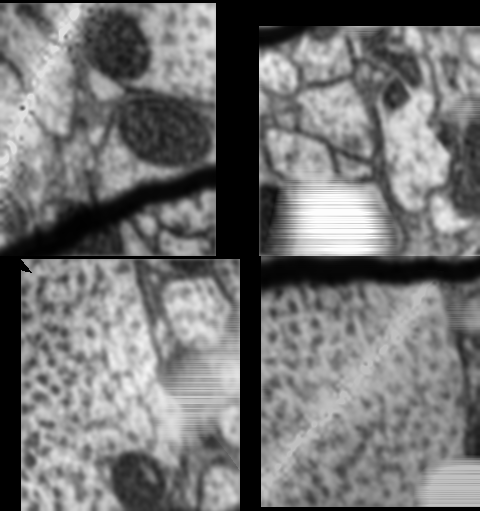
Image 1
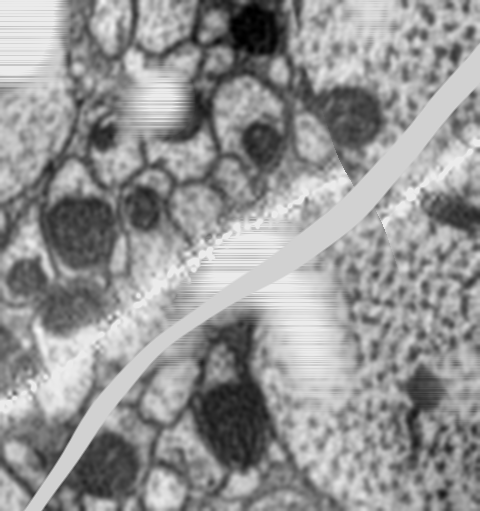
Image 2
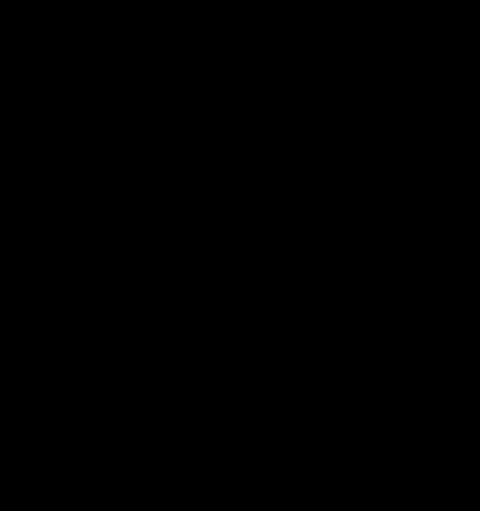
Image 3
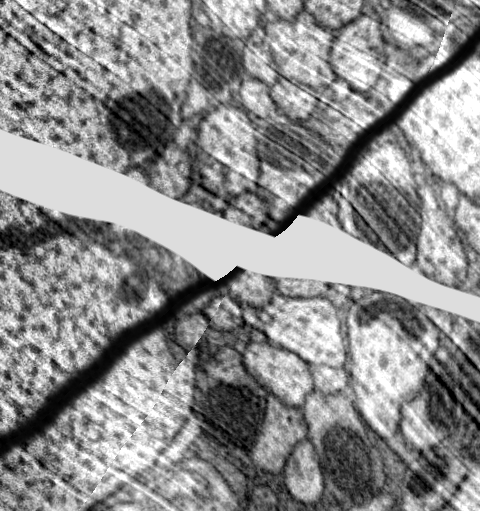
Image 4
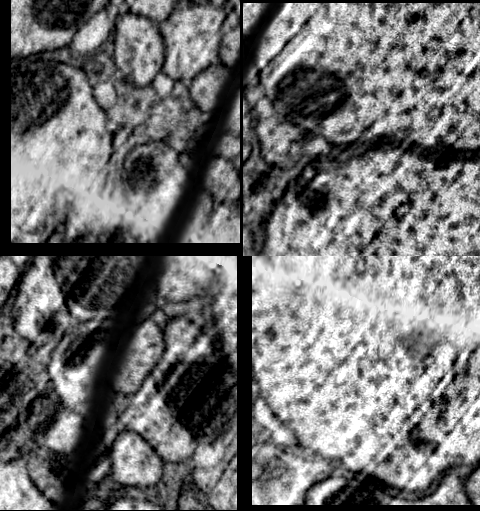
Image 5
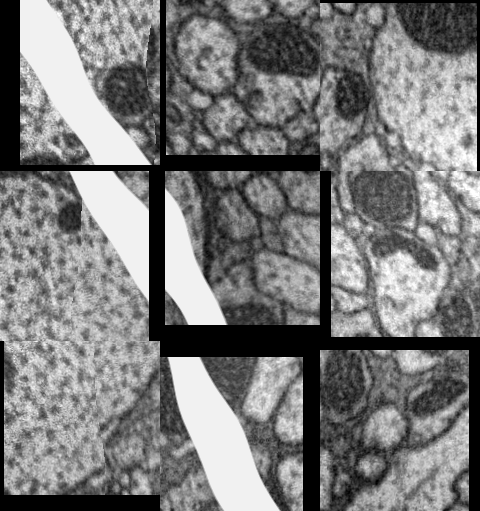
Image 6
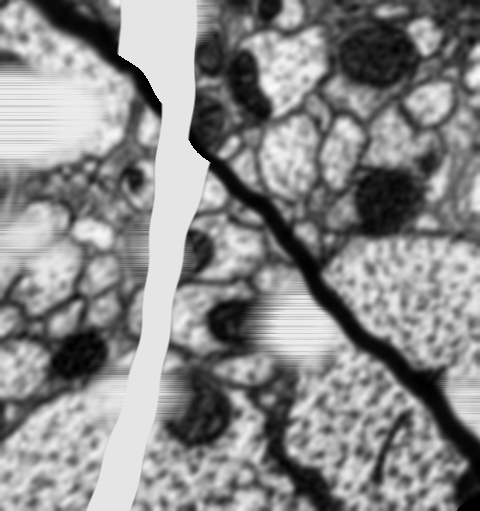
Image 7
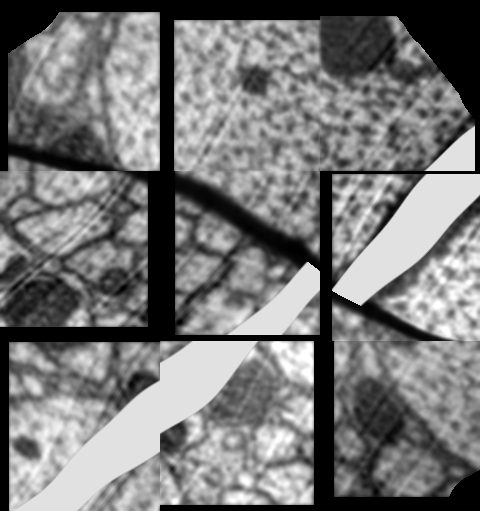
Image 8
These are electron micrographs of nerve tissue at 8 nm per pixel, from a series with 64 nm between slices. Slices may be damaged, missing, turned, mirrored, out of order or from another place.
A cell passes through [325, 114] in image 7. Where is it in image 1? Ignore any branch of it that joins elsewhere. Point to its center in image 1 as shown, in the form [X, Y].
[349, 170]

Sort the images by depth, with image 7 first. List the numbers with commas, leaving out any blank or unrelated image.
7, 2, 5, 4, 8, 6, 1

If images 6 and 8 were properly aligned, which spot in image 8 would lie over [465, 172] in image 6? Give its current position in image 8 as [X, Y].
[15, 399]

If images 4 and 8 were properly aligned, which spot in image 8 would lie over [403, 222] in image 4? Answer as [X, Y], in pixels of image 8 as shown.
[21, 312]

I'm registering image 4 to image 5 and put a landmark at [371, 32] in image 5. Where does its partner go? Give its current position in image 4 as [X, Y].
[81, 62]

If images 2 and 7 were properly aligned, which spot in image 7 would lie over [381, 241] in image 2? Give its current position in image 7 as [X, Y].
[347, 400]

